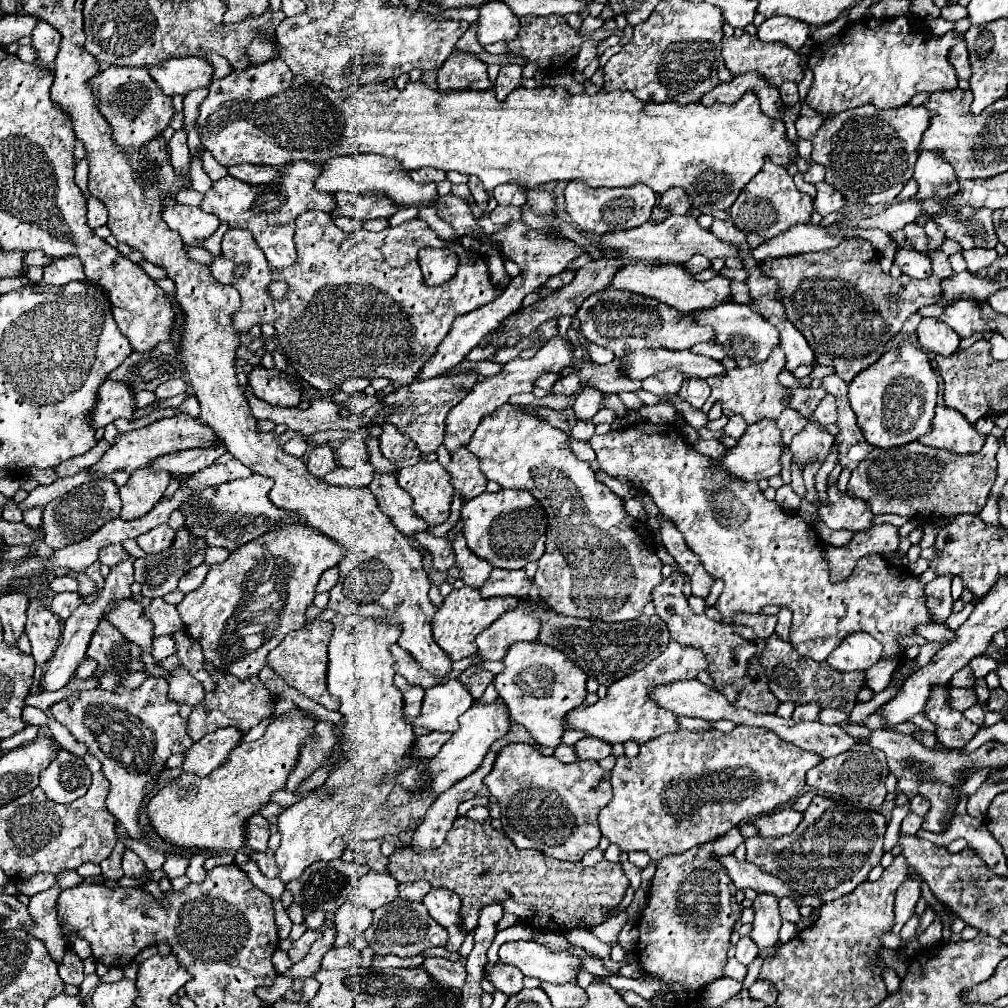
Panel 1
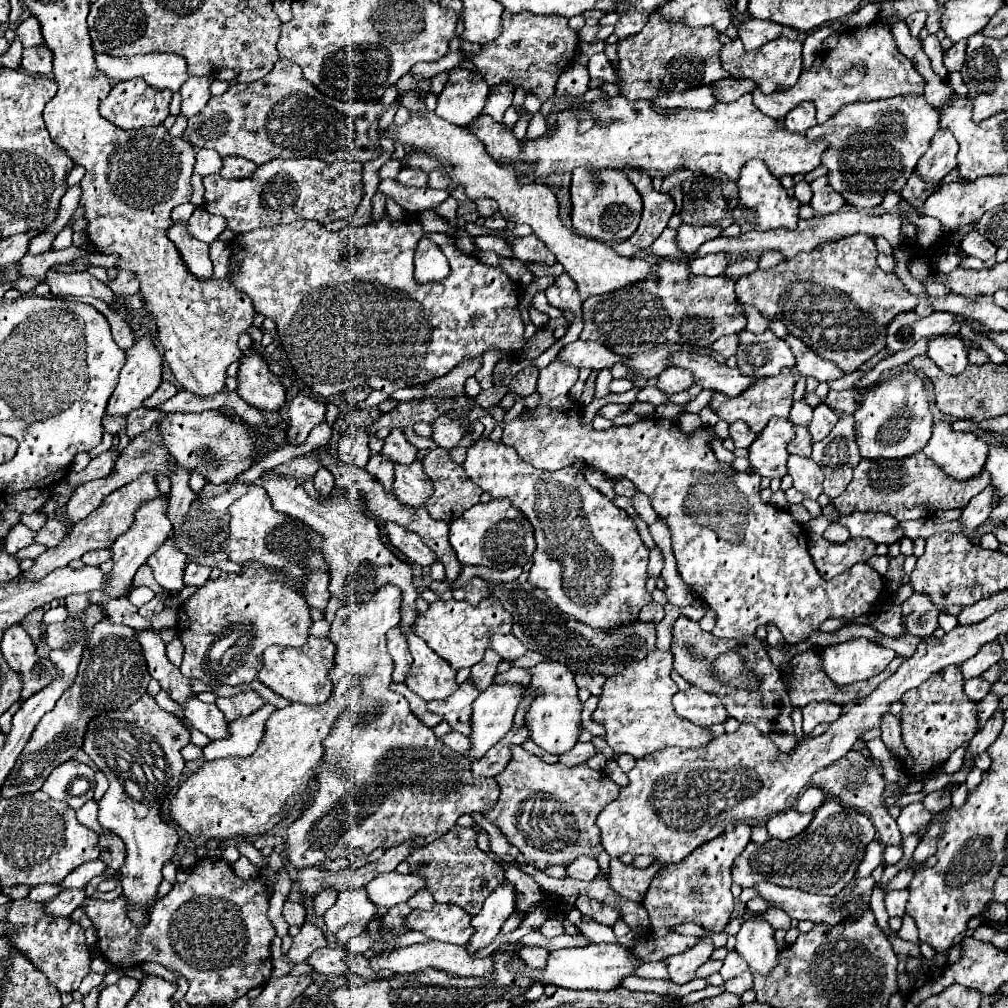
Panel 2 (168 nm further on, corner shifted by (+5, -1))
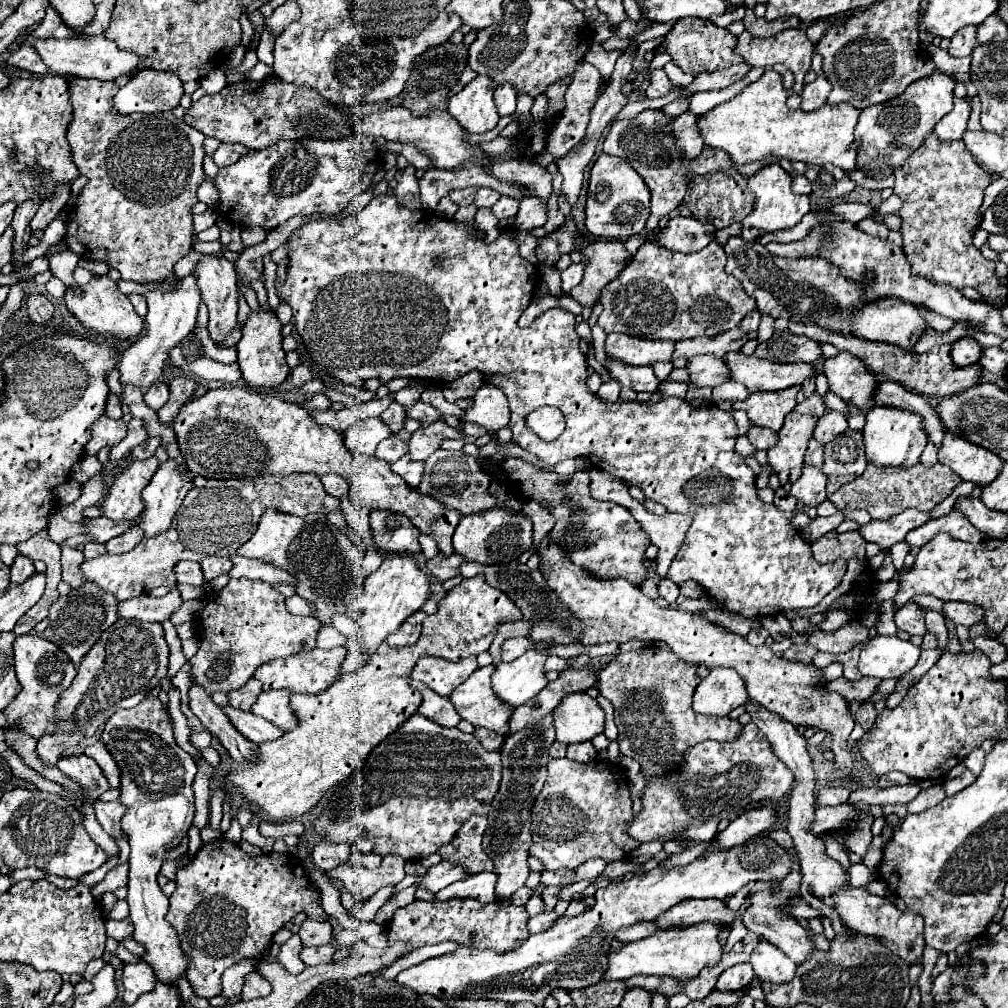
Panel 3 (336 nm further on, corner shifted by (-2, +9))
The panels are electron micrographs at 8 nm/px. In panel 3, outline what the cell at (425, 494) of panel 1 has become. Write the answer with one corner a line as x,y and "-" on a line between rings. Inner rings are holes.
404,455
396,463
392,463
392,471
400,475
410,487
416,487
420,483
420,477
424,473
424,463
422,461
412,461
410,455

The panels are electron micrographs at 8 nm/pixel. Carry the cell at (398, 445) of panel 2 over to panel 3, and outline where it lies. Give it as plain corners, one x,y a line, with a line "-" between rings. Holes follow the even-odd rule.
440,419
436,423
412,433
412,437
408,441
408,447
410,447
408,453
414,461
426,461
434,451
440,449
440,443
444,439
456,439
456,437
458,437
458,431

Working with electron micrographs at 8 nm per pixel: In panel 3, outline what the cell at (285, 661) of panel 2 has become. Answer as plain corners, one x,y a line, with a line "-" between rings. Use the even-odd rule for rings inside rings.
334,647
330,651
312,649
308,653
296,653
292,657
276,659
260,665
260,669
256,669
254,673
254,679
262,681
262,691
288,689
292,693
320,693
338,679
344,659
346,659
346,647

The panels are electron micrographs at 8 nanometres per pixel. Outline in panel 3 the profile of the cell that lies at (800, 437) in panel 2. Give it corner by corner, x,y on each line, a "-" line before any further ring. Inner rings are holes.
812,439
812,443
808,443
808,451
804,457
804,465
814,465
814,467
822,467
824,459
822,459
822,445

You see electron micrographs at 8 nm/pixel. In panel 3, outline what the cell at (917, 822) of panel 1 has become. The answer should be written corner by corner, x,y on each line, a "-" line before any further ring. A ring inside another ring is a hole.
934,785
924,789
912,803
908,803
908,813
920,813
926,811
928,807
936,807
940,801
944,801
946,793
942,789
942,785

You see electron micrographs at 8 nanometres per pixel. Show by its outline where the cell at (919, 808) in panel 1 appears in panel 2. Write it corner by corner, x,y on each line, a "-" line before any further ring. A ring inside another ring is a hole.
933,791
933,793
927,793
927,795
923,797
921,805
923,805
927,811
931,811
931,813
939,813
941,809
945,809
945,807
951,805
951,797
949,797
949,793
945,793
945,791

